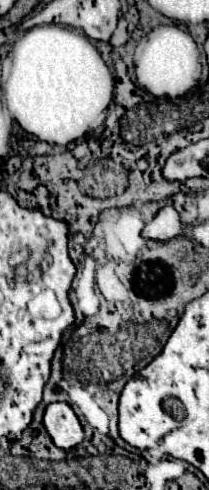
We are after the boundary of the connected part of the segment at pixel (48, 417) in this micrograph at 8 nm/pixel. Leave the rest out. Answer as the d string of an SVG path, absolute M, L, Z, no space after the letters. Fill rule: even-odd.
M55 402L45 408L43 426L53 444L63 450L71 450L83 440L83 428L71 406L65 402Z

